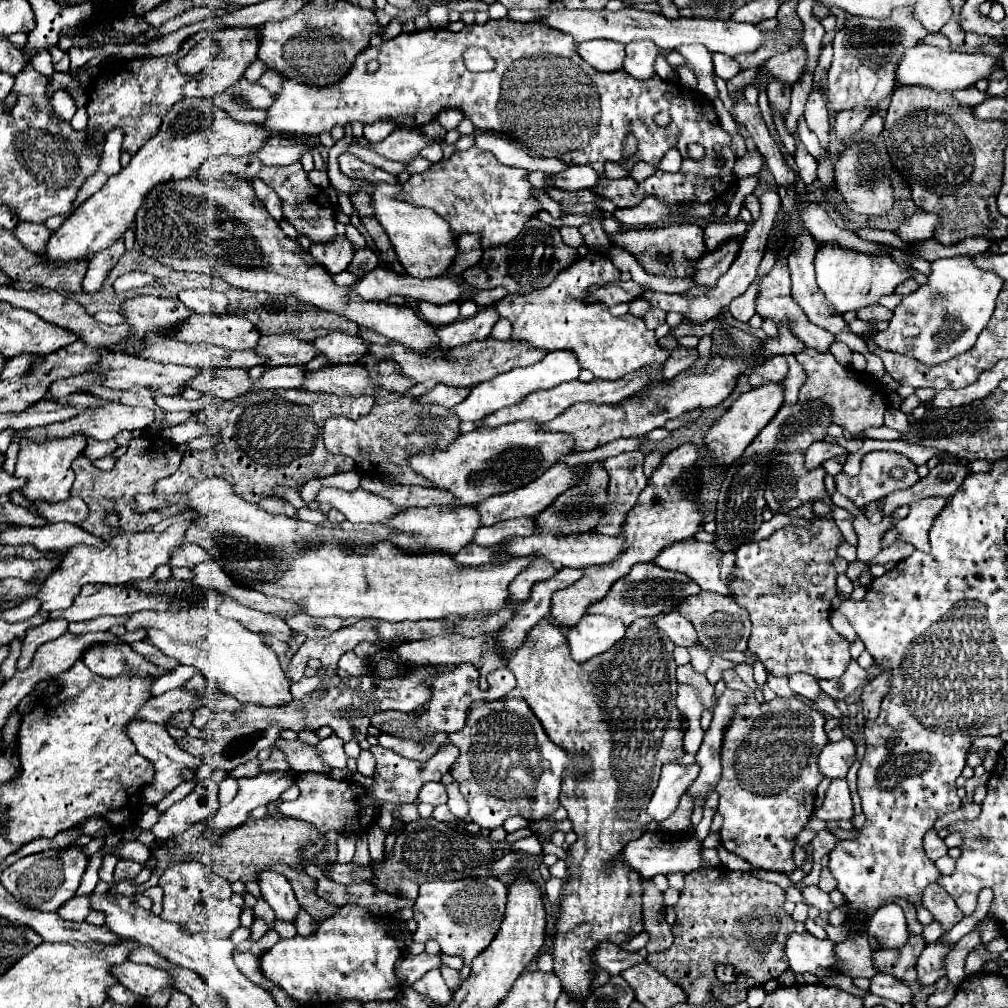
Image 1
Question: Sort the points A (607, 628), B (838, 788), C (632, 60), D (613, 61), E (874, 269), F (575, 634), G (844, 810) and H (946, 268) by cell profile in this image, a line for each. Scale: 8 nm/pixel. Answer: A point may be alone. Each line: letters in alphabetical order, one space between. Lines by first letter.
A F
B G
C
D
E
H

